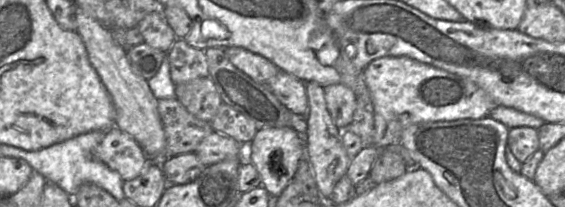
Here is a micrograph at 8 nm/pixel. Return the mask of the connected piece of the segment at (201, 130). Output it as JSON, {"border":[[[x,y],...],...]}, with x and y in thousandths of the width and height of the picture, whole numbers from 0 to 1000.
{"border":[[[312,473],[280,483],[280,541],[292,647],[292,763],[303,763],[319,744],[342,739],[350,696],[365,657],[379,638],[372,589],[354,580],[342,560]]]}

